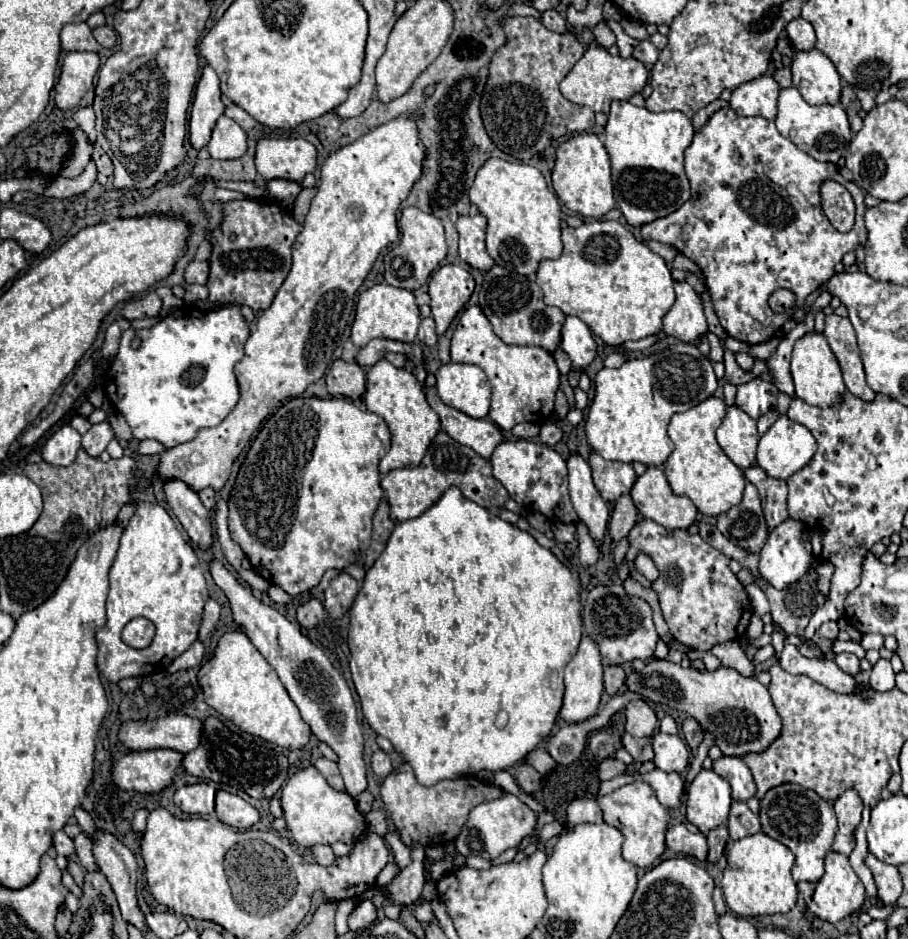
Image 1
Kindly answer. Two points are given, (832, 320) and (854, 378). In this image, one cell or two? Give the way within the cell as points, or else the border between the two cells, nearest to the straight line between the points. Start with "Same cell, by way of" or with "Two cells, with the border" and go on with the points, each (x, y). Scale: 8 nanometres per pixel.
Same cell, by way of (833, 343)

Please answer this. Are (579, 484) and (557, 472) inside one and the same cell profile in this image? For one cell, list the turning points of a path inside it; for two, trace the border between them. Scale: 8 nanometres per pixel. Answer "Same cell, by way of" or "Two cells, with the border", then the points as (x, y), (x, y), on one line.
Two cells, with the border (566, 456), (569, 480), (568, 490), (570, 493), (570, 498), (575, 513), (578, 515), (579, 521)

